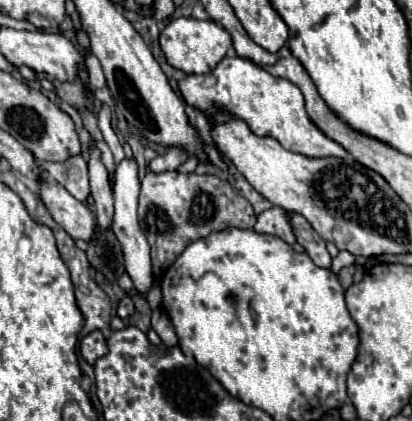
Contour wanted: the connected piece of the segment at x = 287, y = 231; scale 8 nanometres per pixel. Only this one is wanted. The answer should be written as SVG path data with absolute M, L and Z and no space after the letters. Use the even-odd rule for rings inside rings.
M271 207L269 211L263 211L263 213L257 217L255 231L257 231L257 233L269 233L269 235L281 237L281 239L287 241L289 245L295 243L295 235L293 235L291 225L289 225L289 221L287 221L287 217L285 217L285 211L279 209L279 207Z

